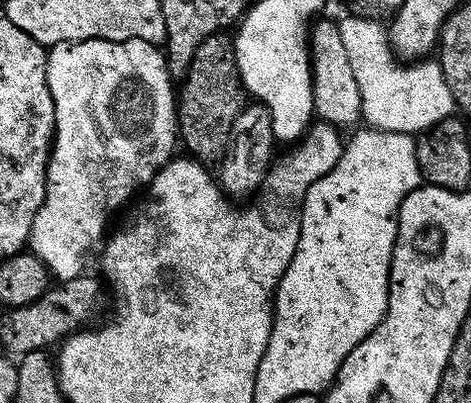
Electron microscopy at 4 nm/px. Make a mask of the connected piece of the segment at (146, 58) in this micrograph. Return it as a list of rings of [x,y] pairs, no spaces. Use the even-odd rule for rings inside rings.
[[[84,39],[83,41],[63,41],[54,43],[48,48],[47,85],[51,89],[51,101],[55,105],[55,125],[57,126],[53,149],[49,152],[49,168],[45,174],[45,196],[39,213],[35,213],[35,221],[31,225],[28,250],[38,255],[43,265],[49,270],[54,280],[64,281],[73,279],[86,270],[85,258],[89,250],[106,238],[105,226],[109,223],[109,215],[113,215],[137,190],[148,188],[149,182],[164,163],[168,163],[174,154],[173,146],[179,143],[179,128],[177,126],[177,99],[175,98],[175,81],[169,75],[165,64],[164,50],[158,44],[148,43],[142,39],[128,39],[127,41],[107,41],[106,39]]]

